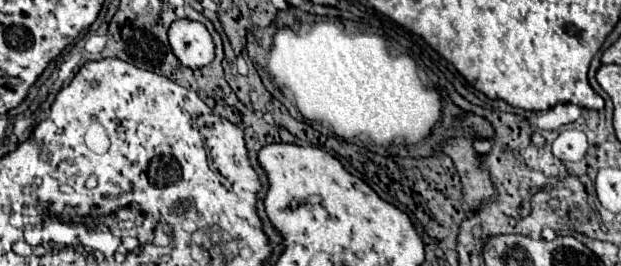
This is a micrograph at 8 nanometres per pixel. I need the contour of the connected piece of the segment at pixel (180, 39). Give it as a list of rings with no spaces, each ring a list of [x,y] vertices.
[[[177,20],[169,28],[169,44],[187,68],[203,68],[215,58],[215,44],[207,28],[193,20]]]

